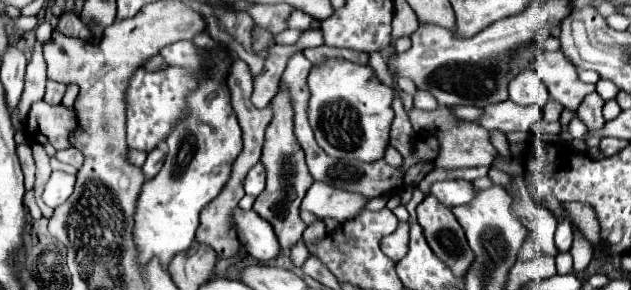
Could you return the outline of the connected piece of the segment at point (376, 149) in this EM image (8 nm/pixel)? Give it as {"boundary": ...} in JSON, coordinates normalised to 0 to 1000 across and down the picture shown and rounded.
{"boundary":[[[517,200],[491,234],[488,310],[488,421],[501,490],[520,538],[561,545],[571,559],[596,559],[609,545],[624,414],[624,317],[596,269],[586,228],[561,221],[545,200]]]}

